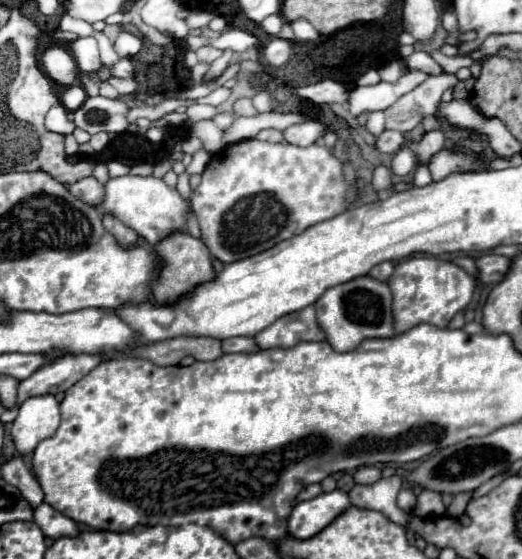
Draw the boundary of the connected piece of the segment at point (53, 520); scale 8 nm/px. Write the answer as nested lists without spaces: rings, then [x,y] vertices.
[[[42,503],[38,507],[34,507],[34,523],[42,529],[42,533],[46,537],[52,537],[52,539],[58,539],[58,537],[74,537],[78,535],[78,525],[72,523],[70,517],[62,515],[60,511],[52,509],[50,505]]]

